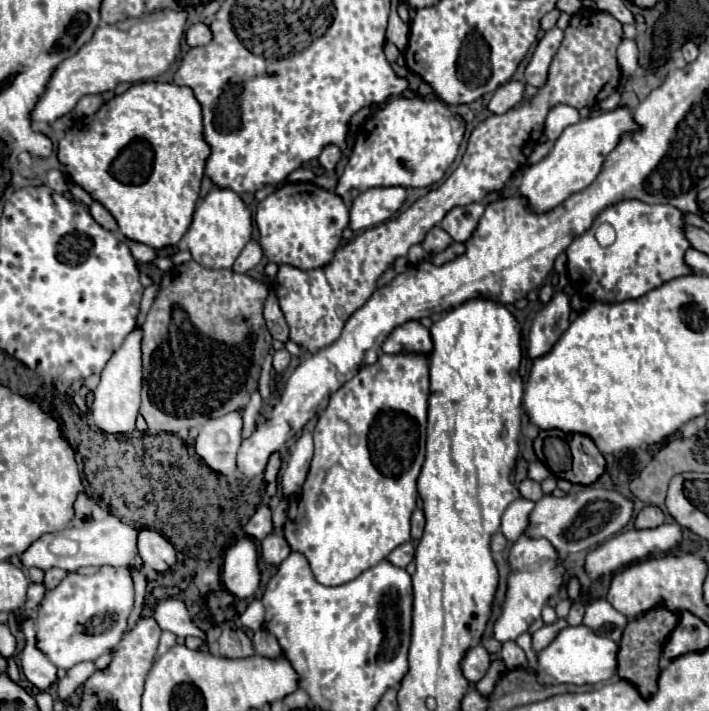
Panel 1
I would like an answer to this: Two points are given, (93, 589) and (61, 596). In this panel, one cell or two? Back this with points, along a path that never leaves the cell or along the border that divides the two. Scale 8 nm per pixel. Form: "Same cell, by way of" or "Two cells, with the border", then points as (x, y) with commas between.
Same cell, by way of (58, 605)

